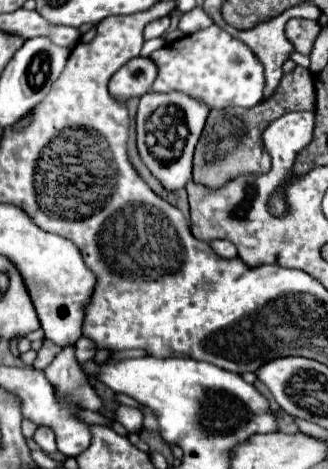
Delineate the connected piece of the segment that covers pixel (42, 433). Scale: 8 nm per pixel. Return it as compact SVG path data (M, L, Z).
M40 427L40 429L34 433L34 441L42 447L42 451L54 453L54 433L52 433L52 429Z

